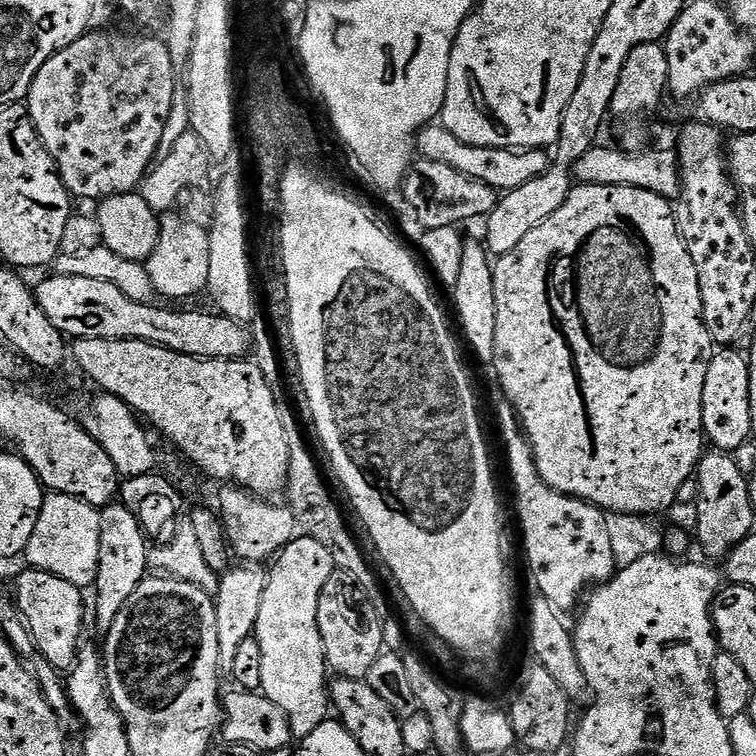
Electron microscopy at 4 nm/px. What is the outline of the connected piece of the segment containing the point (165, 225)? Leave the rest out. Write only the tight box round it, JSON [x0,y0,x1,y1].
[146,210,210,300]

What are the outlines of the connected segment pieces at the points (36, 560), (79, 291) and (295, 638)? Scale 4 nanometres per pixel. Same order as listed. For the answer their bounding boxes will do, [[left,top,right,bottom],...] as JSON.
[[22,494,99,590],[35,274,250,360],[254,534,337,738]]

